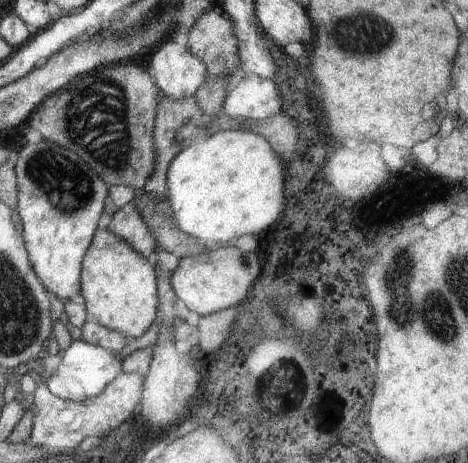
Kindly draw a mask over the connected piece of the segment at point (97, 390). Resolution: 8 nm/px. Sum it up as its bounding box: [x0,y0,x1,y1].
[45,340,124,402]

